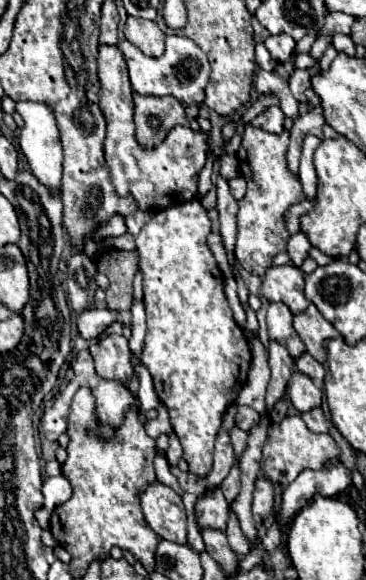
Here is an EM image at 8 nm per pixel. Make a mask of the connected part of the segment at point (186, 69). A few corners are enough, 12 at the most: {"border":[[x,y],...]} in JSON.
{"border":[[167,35],[162,57],[118,43],[132,89],[200,105],[206,53]]}

